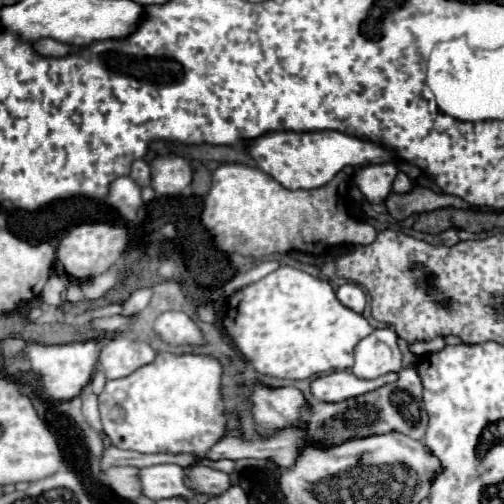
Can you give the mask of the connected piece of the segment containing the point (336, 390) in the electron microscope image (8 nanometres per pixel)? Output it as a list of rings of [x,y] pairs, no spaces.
[[[329,372],[329,374],[317,376],[311,382],[311,394],[321,402],[341,402],[347,398],[355,398],[365,392],[371,392],[387,382],[395,382],[397,378],[399,376],[395,372],[385,374],[377,380],[361,380],[351,372]]]

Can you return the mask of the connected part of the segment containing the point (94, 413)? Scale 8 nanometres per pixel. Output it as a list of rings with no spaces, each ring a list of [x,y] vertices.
[[[83,392],[79,398],[83,402],[83,416],[85,416],[85,420],[97,432],[101,432],[101,420],[99,420],[99,410],[97,410],[97,396],[93,392]]]

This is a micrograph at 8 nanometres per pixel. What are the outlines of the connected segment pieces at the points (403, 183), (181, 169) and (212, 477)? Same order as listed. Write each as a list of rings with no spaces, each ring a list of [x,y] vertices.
[[[399,172],[397,178],[395,178],[395,182],[393,182],[393,192],[405,194],[405,192],[409,192],[409,190],[411,190],[411,180],[409,180],[409,176],[407,176],[405,172]]]
[[[167,154],[151,162],[151,186],[159,196],[179,194],[191,184],[191,166],[177,154]]]
[[[195,466],[195,468],[189,468],[189,472],[187,472],[187,484],[201,494],[219,496],[225,490],[229,490],[231,480],[227,474],[223,474],[219,470],[213,470],[207,466]]]

